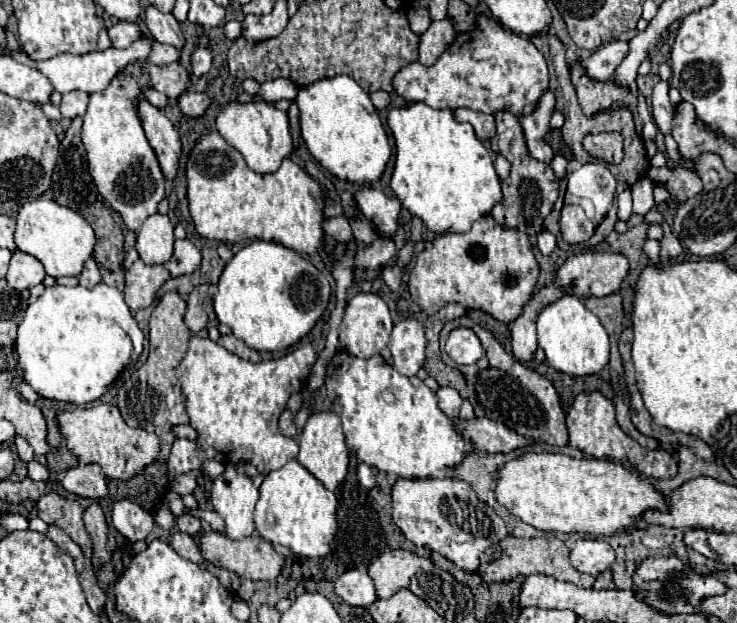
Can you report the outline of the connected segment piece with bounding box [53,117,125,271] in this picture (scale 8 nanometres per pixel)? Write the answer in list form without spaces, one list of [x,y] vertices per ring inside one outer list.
[[[75,117],[71,121],[71,127],[65,131],[65,139],[61,141],[57,167],[53,171],[53,195],[55,195],[55,201],[59,205],[65,205],[65,207],[81,213],[81,217],[85,217],[93,225],[93,231],[95,231],[95,237],[97,237],[93,259],[101,267],[105,267],[109,271],[121,269],[123,259],[125,259],[123,231],[113,221],[111,211],[101,203],[97,187],[95,187],[95,183],[93,183],[91,175],[89,175],[89,167],[87,167],[87,159],[85,159],[85,149],[83,149],[83,143],[81,143],[81,117]]]

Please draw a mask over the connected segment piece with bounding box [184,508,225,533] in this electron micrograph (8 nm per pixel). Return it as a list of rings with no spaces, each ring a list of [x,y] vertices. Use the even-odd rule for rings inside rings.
[[[185,508],[184,512],[186,514],[198,517],[203,521],[207,521],[207,523],[211,525],[211,529],[213,529],[213,531],[219,531],[219,533],[223,533],[223,531],[225,531],[225,523],[223,523],[223,519],[221,519],[215,511],[203,511],[199,508],[195,510]]]

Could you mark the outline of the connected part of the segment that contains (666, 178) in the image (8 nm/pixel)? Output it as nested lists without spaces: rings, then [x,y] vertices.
[[[679,163],[673,167],[653,167],[647,171],[647,179],[669,193],[669,207],[679,207],[681,203],[703,191],[703,183],[697,171],[693,167],[685,167]]]

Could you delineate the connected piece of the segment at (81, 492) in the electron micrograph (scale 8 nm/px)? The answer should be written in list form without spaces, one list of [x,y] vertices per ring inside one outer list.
[[[95,463],[69,469],[61,483],[69,493],[75,493],[79,497],[89,497],[89,499],[107,497],[105,473]]]

